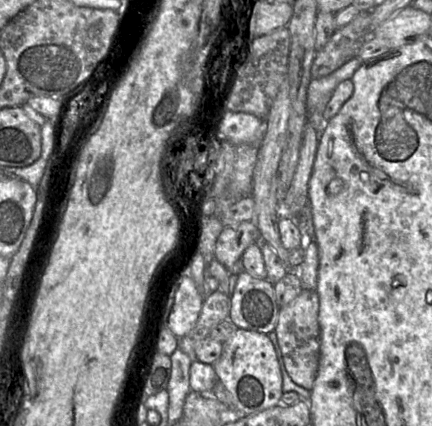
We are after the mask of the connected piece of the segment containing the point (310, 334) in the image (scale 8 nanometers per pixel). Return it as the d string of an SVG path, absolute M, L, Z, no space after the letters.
M303 289L288 305L280 307L275 328L285 368L292 381L311 391L320 358L319 296L316 290Z

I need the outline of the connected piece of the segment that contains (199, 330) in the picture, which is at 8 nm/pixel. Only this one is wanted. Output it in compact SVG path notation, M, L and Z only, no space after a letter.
M220 290L209 293L205 297L195 327L186 336L179 338L179 348L189 355L192 361L198 361L195 351L199 343L209 336L219 322L229 319L230 297Z

